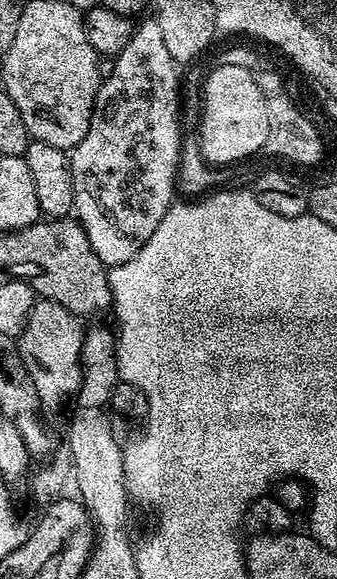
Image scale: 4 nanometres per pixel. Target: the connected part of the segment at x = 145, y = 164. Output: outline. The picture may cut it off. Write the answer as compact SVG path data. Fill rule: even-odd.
M154 18L137 23L131 38L111 61L112 69L100 81L96 101L92 107L90 130L86 138L71 149L72 185L74 186L74 212L80 225L90 238L94 254L106 266L130 262L142 246L158 230L158 222L166 218L174 203L176 190L176 167L180 165L181 105L178 103L177 65L166 50L162 30Z

